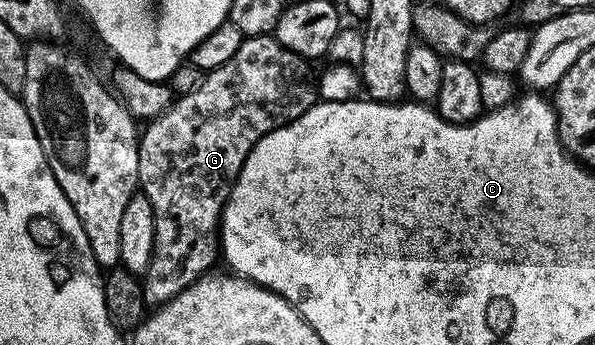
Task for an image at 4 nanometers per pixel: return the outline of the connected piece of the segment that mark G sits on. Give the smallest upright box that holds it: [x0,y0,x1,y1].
[138,34,316,308]

